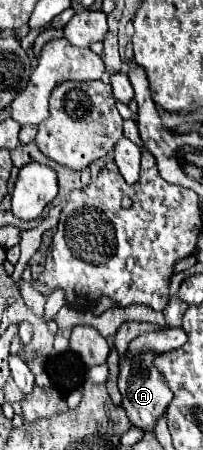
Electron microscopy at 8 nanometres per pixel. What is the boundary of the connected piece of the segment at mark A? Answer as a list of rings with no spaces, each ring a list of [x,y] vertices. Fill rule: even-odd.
[[[154,353],[138,355],[138,359],[120,359],[120,377],[118,377],[118,389],[122,393],[122,407],[128,413],[128,419],[134,427],[142,431],[154,431],[158,419],[164,415],[166,407],[172,401],[172,391],[162,383],[158,369],[152,365]]]

